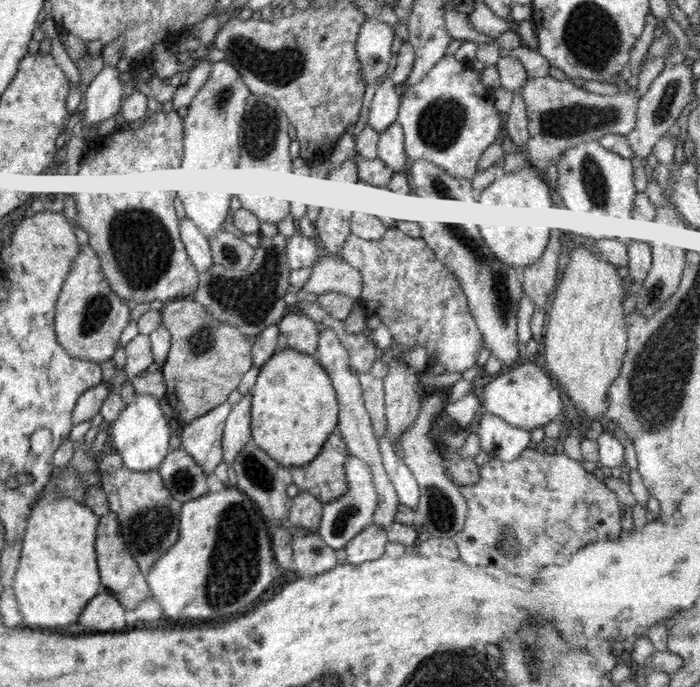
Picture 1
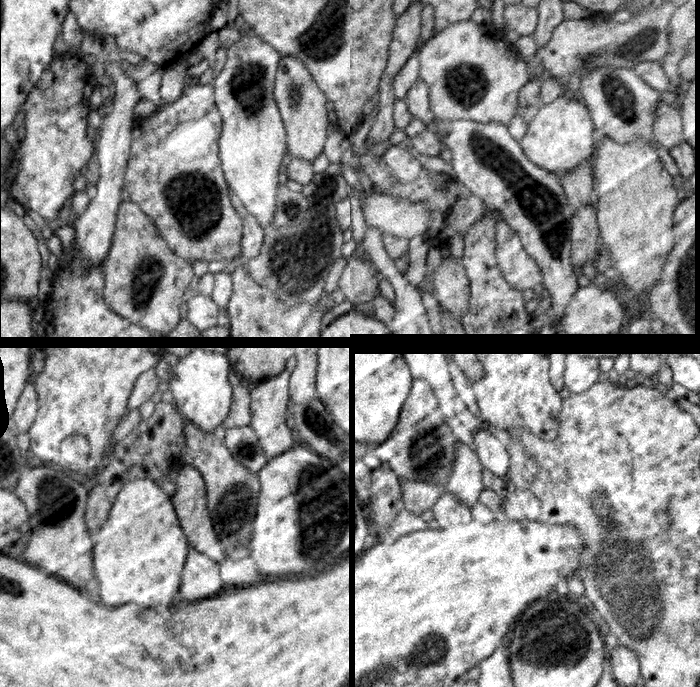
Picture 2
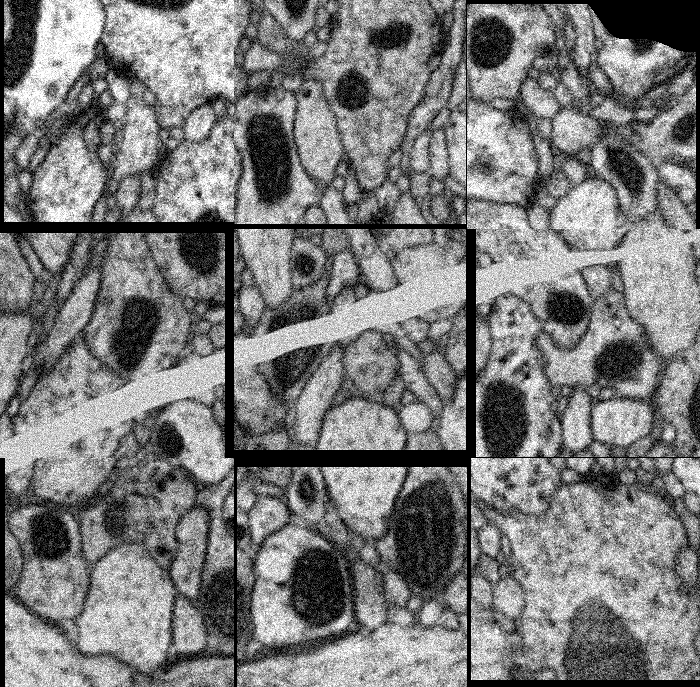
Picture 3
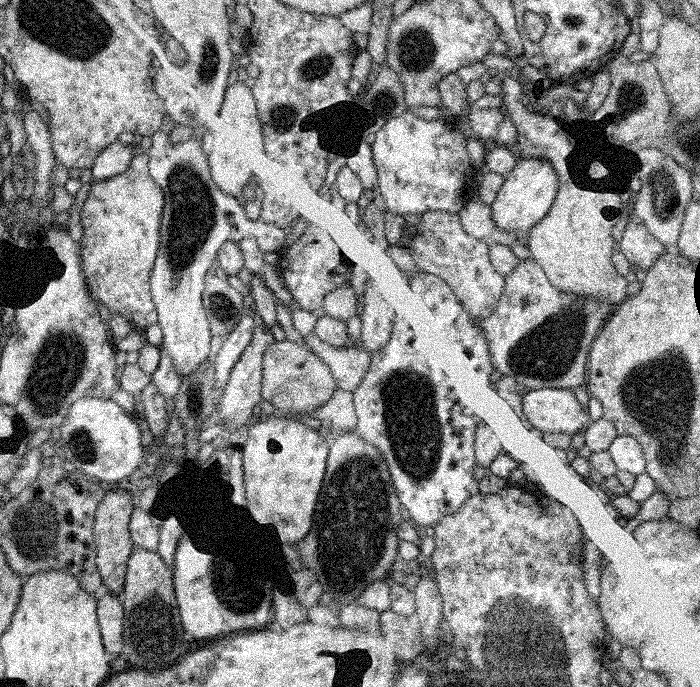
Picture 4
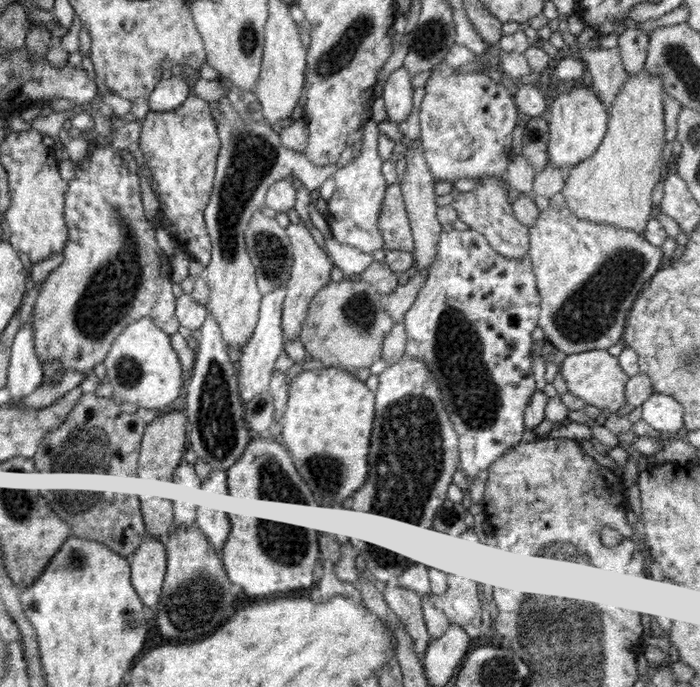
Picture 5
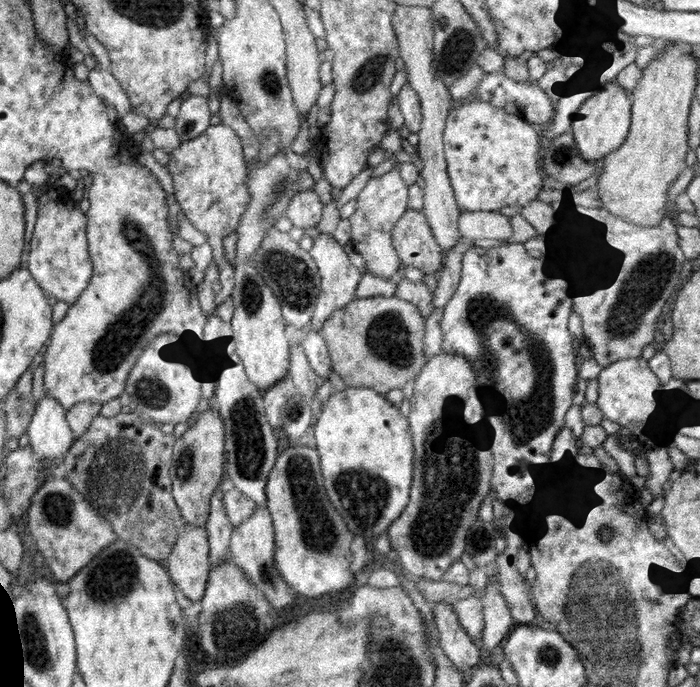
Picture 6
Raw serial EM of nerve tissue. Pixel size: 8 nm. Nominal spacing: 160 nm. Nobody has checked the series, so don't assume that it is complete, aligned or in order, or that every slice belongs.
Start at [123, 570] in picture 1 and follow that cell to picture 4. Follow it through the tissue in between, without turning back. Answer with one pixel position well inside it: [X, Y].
[113, 540]

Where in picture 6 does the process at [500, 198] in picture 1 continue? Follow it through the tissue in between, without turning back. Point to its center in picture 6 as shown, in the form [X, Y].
[602, 125]

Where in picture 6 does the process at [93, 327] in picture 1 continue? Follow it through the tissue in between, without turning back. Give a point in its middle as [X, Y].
[33, 108]

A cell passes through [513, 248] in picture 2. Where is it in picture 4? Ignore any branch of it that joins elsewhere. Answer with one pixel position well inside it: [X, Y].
[541, 336]

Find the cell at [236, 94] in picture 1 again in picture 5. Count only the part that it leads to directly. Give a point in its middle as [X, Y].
[251, 158]

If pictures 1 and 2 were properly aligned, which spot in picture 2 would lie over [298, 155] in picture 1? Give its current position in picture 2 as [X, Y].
[338, 128]

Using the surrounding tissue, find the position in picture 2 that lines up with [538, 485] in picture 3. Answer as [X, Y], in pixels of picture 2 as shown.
[542, 405]

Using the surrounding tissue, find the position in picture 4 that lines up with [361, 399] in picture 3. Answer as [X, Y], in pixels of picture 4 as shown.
[282, 412]

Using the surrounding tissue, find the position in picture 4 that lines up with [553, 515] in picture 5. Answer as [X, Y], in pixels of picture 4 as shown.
[506, 572]

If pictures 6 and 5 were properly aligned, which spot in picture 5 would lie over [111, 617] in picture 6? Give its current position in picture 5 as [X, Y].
[68, 609]

